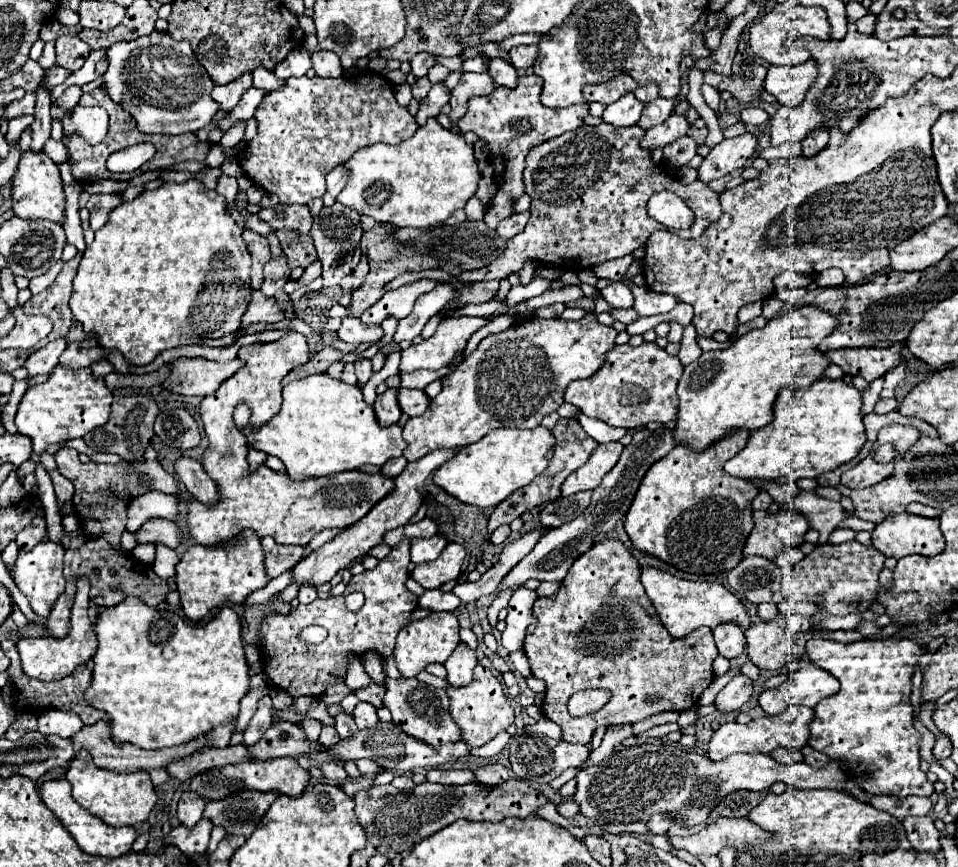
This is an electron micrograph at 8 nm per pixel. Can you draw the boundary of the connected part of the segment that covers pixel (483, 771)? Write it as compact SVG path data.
M487 763L483 767L475 767L475 781L483 783L483 785L499 785L507 779L509 779L507 767L499 765L499 763Z

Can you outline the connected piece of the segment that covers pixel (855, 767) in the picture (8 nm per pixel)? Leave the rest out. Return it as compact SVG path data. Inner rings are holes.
M809 639L807 655L809 659L829 671L839 679L839 693L823 699L815 705L815 719L811 723L809 745L815 751L825 753L831 759L843 759L843 767L859 781L859 787L869 793L891 793L899 797L921 795L929 797L935 789L927 775L919 769L919 745L921 735L913 727L915 707L909 701L911 695L911 679L923 655L923 647L913 639L873 639L873 641L857 641L857 643L837 643L831 639Z

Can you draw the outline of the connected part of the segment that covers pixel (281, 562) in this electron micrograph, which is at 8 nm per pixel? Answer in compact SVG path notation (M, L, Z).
M263 537L261 547L265 551L265 571L271 579L293 569L303 559L305 551L301 545L281 545L273 537Z

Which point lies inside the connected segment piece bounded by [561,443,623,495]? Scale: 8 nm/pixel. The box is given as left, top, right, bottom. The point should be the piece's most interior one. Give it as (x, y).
(587, 477)

